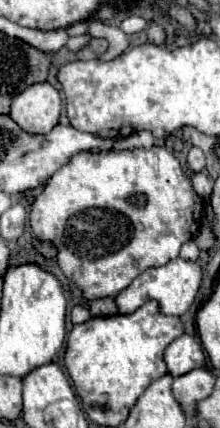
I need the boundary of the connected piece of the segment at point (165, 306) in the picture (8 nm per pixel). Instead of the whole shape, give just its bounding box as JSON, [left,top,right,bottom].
[114,258,202,316]

